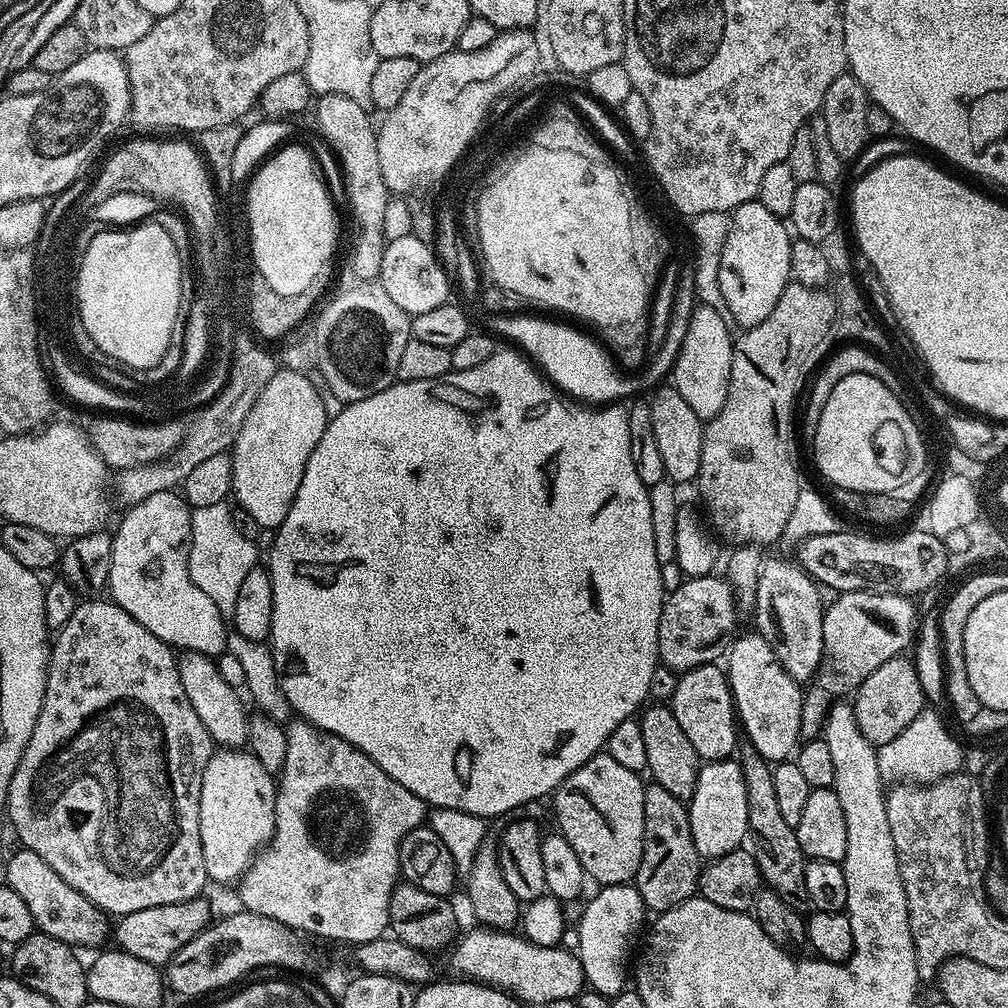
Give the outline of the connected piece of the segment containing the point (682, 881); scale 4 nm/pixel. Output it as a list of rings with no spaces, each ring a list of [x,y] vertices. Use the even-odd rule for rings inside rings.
[[[652,782],[645,787],[644,805],[644,849],[634,883],[642,894],[645,909],[649,913],[659,914],[697,895],[702,857],[690,834],[690,818],[685,801],[674,798],[670,790],[662,790],[662,786]]]

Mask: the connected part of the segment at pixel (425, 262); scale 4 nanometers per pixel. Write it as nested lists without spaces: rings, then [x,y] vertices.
[[[412,235],[394,238],[385,243],[378,282],[384,287],[386,294],[390,294],[391,300],[397,306],[402,306],[407,316],[427,314],[450,300],[447,272],[437,256],[435,247]]]

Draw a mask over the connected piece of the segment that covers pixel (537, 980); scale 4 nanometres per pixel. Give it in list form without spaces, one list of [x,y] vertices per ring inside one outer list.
[[[483,926],[475,927],[465,936],[463,933],[451,945],[452,968],[457,977],[467,978],[478,984],[491,984],[509,996],[519,997],[525,1005],[545,1006],[556,999],[575,1001],[579,992],[585,991],[584,971],[576,952],[568,952],[561,946],[538,946],[520,934],[504,940],[506,936],[503,931]]]

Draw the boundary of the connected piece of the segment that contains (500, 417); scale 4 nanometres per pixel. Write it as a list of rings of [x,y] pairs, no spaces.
[[[498,350],[490,358],[486,358],[482,366],[474,366],[474,370],[453,370],[442,378],[422,382],[402,380],[378,394],[370,394],[370,398],[345,404],[342,414],[329,419],[318,446],[314,446],[314,454],[310,454],[310,462],[306,462],[306,474],[302,474],[302,486],[298,486],[290,514],[286,514],[279,528],[275,529],[273,536],[276,537],[272,540],[272,549],[269,550],[266,561],[268,577],[274,590],[270,647],[274,666],[280,675],[282,694],[286,694],[293,713],[315,728],[334,734],[350,742],[350,746],[362,750],[362,754],[366,754],[379,768],[386,770],[386,774],[390,774],[394,782],[402,782],[402,786],[406,786],[410,794],[418,794],[425,805],[462,810],[466,814],[485,818],[504,816],[515,808],[523,809],[532,800],[543,801],[551,797],[560,783],[574,774],[574,770],[578,770],[578,766],[582,766],[607,745],[610,734],[614,734],[614,730],[618,730],[622,722],[633,719],[641,711],[642,705],[650,696],[650,677],[658,666],[658,622],[666,599],[660,573],[661,564],[654,550],[654,522],[650,522],[649,488],[644,485],[642,478],[638,478],[638,470],[634,470],[634,458],[630,458],[628,408],[616,402],[607,406],[585,406],[580,402],[569,402],[541,375],[537,365],[527,355],[516,352]]]

